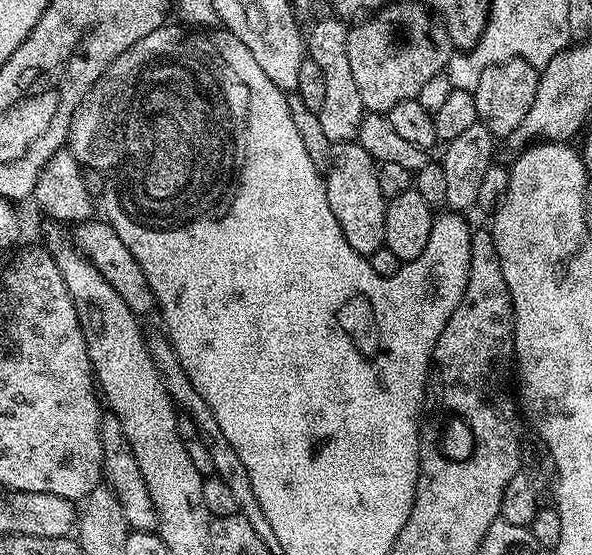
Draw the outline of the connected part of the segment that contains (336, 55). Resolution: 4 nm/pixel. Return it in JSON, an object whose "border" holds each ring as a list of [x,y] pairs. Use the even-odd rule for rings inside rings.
{"border":[[[344,18],[321,19],[307,31],[308,58],[323,69],[324,100],[323,109],[317,112],[319,125],[323,125],[324,135],[335,143],[351,143],[356,140],[359,125],[367,114],[363,105],[363,97],[359,97],[359,88],[355,85],[355,77],[351,74],[351,60],[347,57],[347,41],[351,30]]]}

